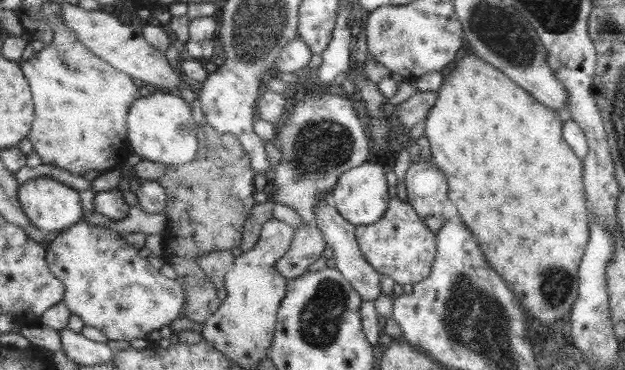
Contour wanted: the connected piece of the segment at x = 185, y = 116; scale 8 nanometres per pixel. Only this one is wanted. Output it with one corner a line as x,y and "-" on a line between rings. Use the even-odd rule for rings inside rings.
177,92
145,93
133,103
127,118
129,123
129,143
140,158
167,165
182,165
197,158
200,140
197,136
199,124
194,119
193,108

